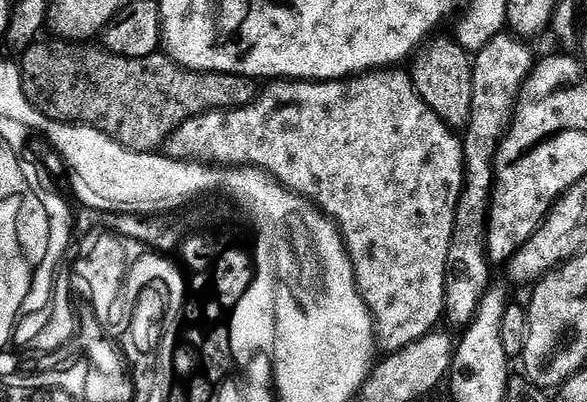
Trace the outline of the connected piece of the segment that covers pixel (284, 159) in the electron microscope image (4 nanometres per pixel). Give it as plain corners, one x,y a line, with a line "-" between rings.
373,69
346,79
322,79
301,81
298,79
278,79
267,84
268,87
257,94
255,101
245,107
231,111
209,111
186,121
169,137
166,155
172,159
211,161
216,165
243,165
261,167
280,183
299,195
311,200
320,210
333,220
343,235
352,258
352,268
356,274
356,285
364,304
371,311
378,336
378,343
385,352
400,351
406,345
418,341
429,334
445,318
444,291
447,281
447,254
450,251
452,234
455,231
456,207
465,185
464,144
461,136
422,101
412,83
412,76
404,69

